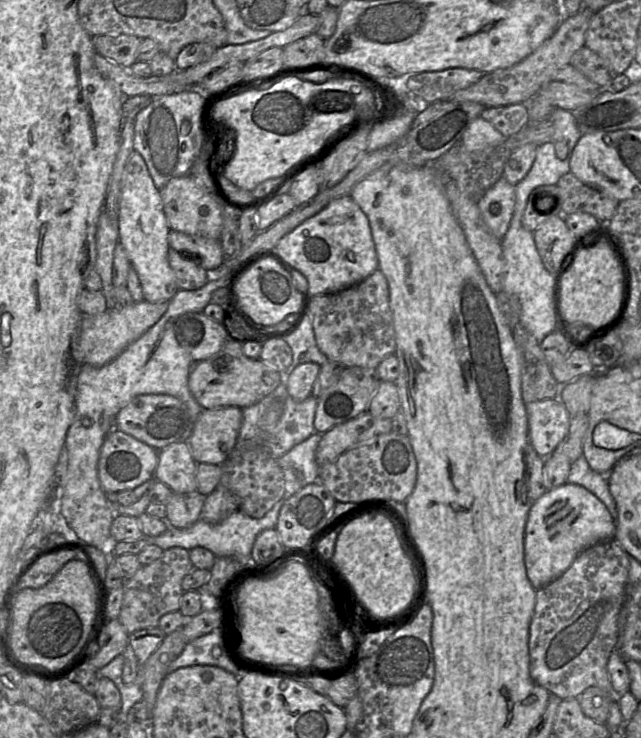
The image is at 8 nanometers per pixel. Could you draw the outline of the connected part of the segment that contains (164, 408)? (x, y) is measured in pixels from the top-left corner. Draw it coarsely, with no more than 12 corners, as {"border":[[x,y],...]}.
{"border":[[166,394],[134,397],[116,429],[156,450],[182,441],[189,413]]}

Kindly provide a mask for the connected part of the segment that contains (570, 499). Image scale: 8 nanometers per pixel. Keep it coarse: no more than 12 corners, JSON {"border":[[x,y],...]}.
{"border":[[580,485],[546,491],[524,536],[538,590],[586,548],[614,540],[616,522]]}

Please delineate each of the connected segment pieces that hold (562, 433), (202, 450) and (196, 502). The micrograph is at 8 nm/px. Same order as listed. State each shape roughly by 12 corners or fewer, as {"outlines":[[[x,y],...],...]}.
{"outlines":[[[555,399],[529,403],[530,444],[547,458],[568,434]],[[239,407],[203,409],[186,441],[196,463],[222,465]],[[198,491],[173,493],[166,504],[170,527],[188,528],[205,501]]]}

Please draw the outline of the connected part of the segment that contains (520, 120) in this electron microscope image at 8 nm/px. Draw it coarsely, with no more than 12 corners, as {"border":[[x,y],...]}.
{"border":[[525,103],[485,107],[506,138],[530,121]]}

